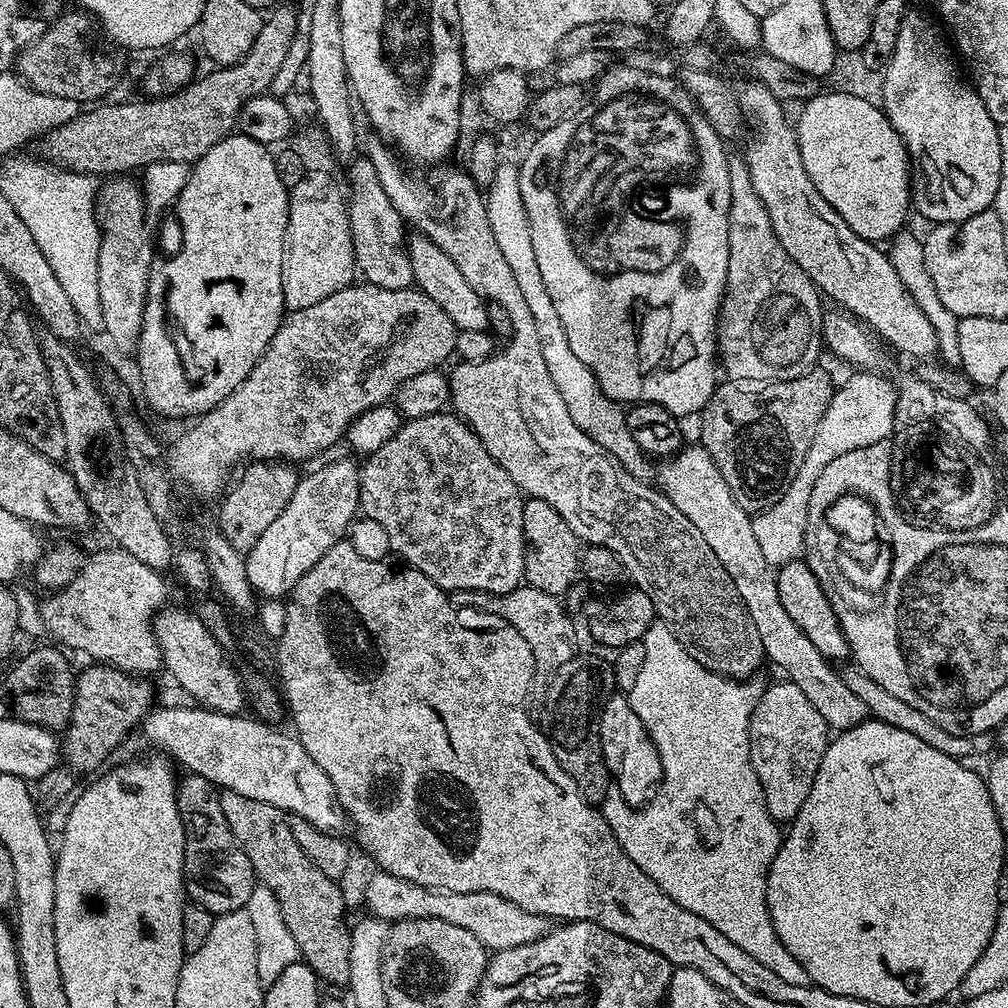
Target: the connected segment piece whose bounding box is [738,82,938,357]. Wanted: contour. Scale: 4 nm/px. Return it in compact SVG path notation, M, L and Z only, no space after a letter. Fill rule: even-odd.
M748 82L744 89L739 89L738 99L740 111L744 113L750 128L752 124L752 133L748 136L748 145L742 149L742 155L748 167L750 182L754 182L754 190L758 190L758 196L762 198L762 204L770 214L770 224L774 226L774 234L778 234L778 242L782 242L782 250L786 250L786 254L790 254L790 258L794 258L794 262L802 266L817 289L836 303L833 305L855 316L857 321L867 325L881 341L889 340L898 351L905 352L908 356L935 357L938 338L934 334L934 326L930 326L930 320L922 314L922 310L918 310L918 302L910 298L910 290L902 286L902 278L898 278L887 251L873 241L854 234L854 230L850 230L850 226L842 222L830 202L826 202L826 198L818 194L818 186L810 182L810 174L806 172L806 166L802 166L796 129L793 121L784 117L785 105L782 101L770 94L764 84L755 82Z

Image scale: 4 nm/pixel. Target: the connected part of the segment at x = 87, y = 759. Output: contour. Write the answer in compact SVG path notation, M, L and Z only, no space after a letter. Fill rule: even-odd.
M99 662L88 667L92 668L86 669L81 676L75 677L72 716L62 732L63 763L77 774L94 771L135 728L137 731L138 726L143 725L144 717L154 707L154 688L148 685L147 679L134 676L130 672L120 672L116 668L110 668L107 664Z

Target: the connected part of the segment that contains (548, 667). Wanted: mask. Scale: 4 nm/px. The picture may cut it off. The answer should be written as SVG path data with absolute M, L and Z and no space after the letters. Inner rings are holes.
M521 586L515 588L510 594L501 596L485 592L454 592L451 593L450 599L452 607L457 610L463 609L463 604L473 604L474 607L481 608L492 616L500 616L496 618L503 623L514 626L514 630L518 630L518 634L526 638L526 646L530 646L534 654L537 673L548 674L561 668L574 654L572 639L575 638L576 632L572 629L573 617L557 597L546 594L542 590Z

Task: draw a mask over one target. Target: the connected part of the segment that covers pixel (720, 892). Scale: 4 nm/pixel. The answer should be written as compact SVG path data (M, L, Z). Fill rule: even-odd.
M659 618L648 627L642 643L642 671L638 673L638 682L627 689L626 695L660 755L662 776L651 802L643 806L605 803L604 820L630 862L641 868L667 896L674 898L678 906L690 910L690 914L698 914L698 918L706 918L714 930L726 934L738 950L746 950L750 958L774 970L778 978L807 984L807 974L798 958L794 958L778 938L768 913L766 878L780 849L782 828L770 810L766 810L766 798L750 762L748 719L760 697L761 685L719 676L703 668L683 648L672 628Z

